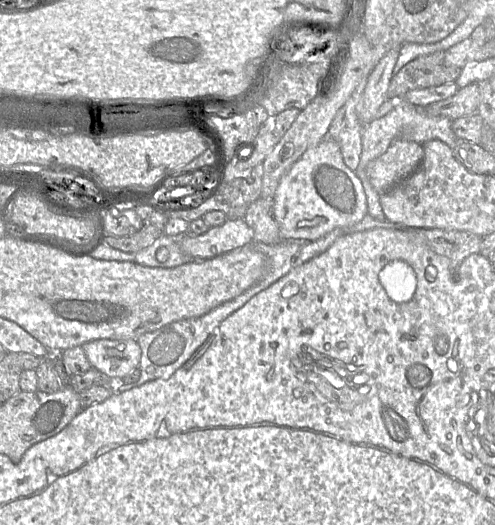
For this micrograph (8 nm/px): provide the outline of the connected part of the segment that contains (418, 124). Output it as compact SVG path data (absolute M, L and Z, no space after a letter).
M406 99L398 100L396 106L385 116L376 118L362 130L362 151L360 162L354 171L362 182L365 195L367 197L368 214L373 218L384 221L387 220L380 203L380 194L371 185L367 176L368 164L381 156L397 138L416 142L423 145L431 140L440 140L454 149L459 139L452 130L452 120L446 117L435 117L427 114L425 107L417 107Z

